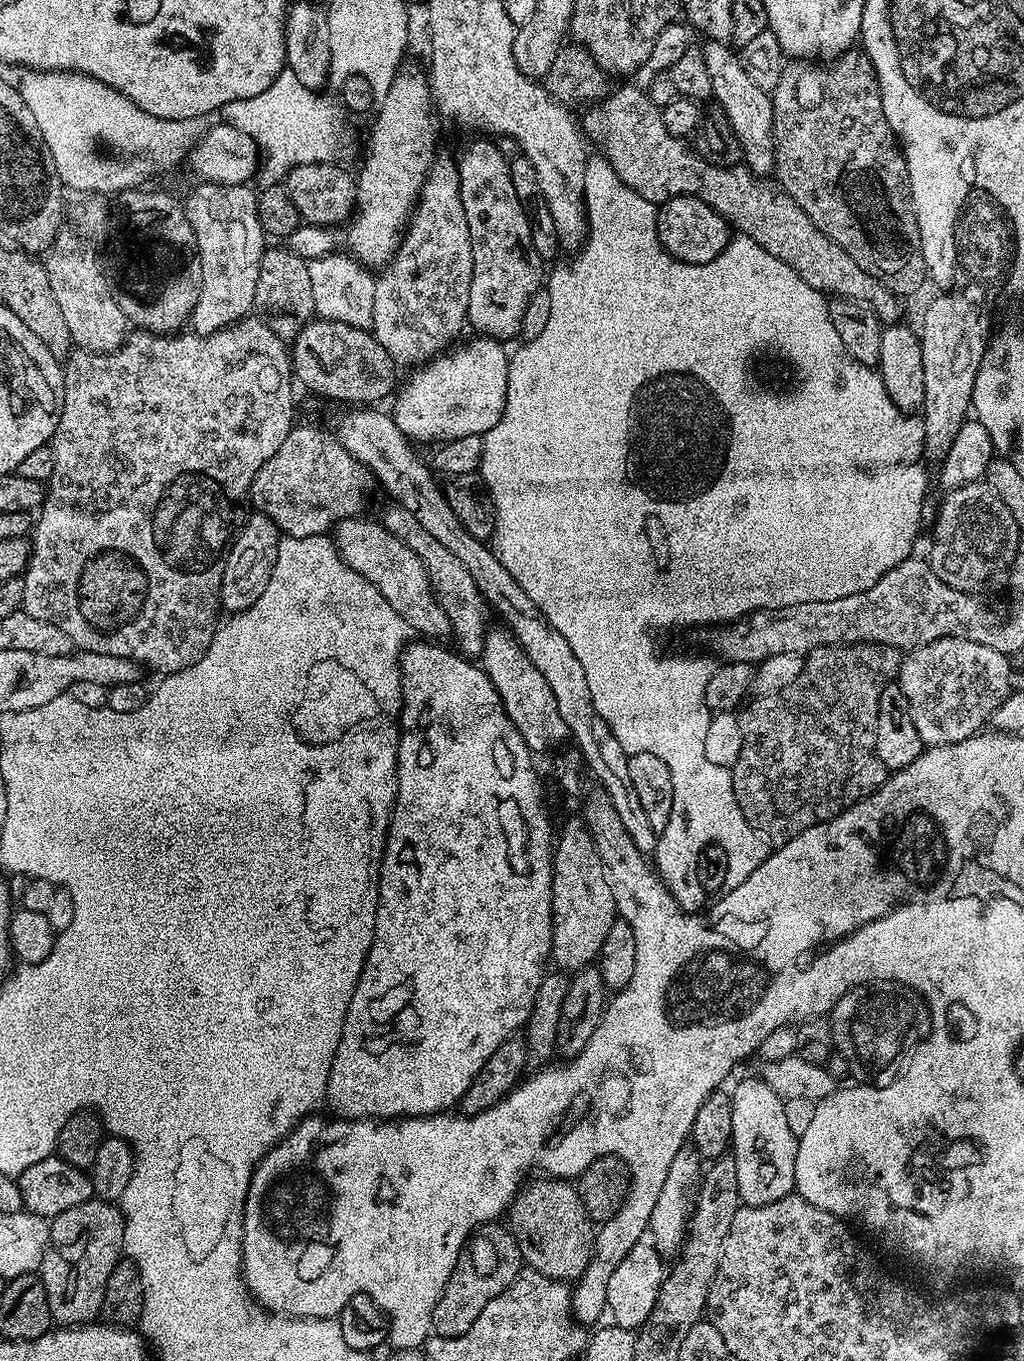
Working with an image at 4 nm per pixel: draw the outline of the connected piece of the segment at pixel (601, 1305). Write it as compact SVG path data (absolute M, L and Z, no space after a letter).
M622 1210L614 1218L603 1221L599 1225L590 1262L572 1288L572 1316L577 1325L588 1326L586 1324L592 1323L595 1325L597 1323L595 1320L600 1315L605 1315L608 1306L606 1286L610 1286L610 1277L613 1276L614 1270L618 1270L622 1258L626 1258L626 1254L630 1254L630 1250L634 1250L634 1246L641 1243L649 1235L650 1215L638 1216L628 1211Z

